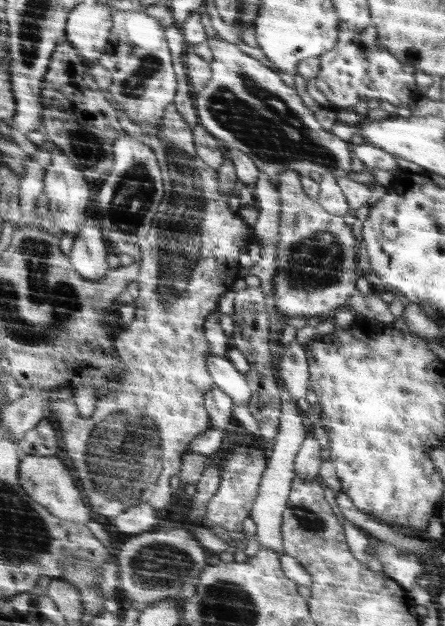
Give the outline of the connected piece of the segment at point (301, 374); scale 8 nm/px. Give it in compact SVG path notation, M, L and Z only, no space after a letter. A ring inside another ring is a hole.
M294 340L284 350L278 363L279 377L286 388L296 399L304 397L309 390L308 360L306 360L306 346Z

